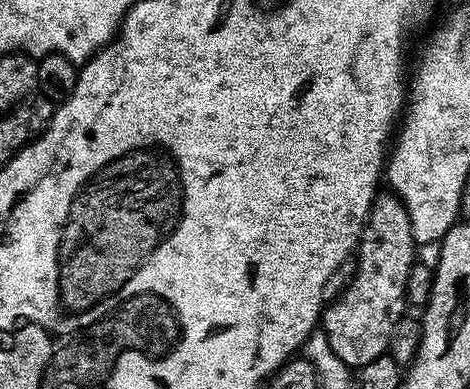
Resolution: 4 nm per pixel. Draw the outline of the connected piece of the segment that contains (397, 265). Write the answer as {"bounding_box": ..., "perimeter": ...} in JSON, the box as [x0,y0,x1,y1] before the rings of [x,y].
{"bounding_box":[320,193,416,367],"perimeter":[[[379,193],[362,230],[356,252],[358,268],[338,299],[331,298],[325,304],[320,320],[328,345],[332,345],[332,353],[336,353],[347,367],[363,367],[368,365],[368,361],[376,361],[376,357],[389,352],[392,329],[396,329],[396,321],[400,321],[408,311],[406,286],[408,273],[416,261],[414,250],[412,225],[404,205],[393,193]]]}

